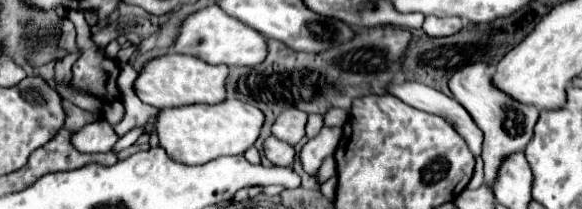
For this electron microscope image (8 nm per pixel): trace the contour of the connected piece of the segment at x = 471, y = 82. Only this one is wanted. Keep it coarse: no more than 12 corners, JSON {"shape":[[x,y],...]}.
{"shape":[[485,63],[457,71],[453,97],[485,135],[485,185],[525,151],[539,109],[491,85]]}

